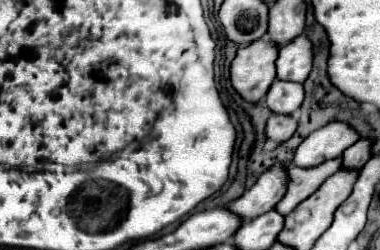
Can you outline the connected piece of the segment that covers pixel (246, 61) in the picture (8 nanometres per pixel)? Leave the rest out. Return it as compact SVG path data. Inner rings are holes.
M264 38L238 48L230 66L230 82L246 102L260 102L276 80L276 54L278 46Z

